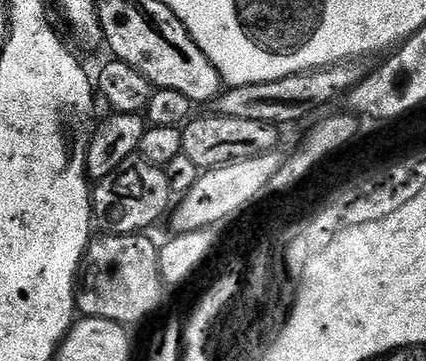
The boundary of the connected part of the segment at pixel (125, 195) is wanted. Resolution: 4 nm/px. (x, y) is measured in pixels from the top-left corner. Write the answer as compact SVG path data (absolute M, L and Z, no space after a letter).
M135 157L124 161L108 177L97 180L92 187L92 219L95 224L102 226L101 230L108 235L137 235L145 232L146 227L150 227L162 214L169 212L172 207L172 192L170 190L169 179L163 168L152 165L147 159Z

